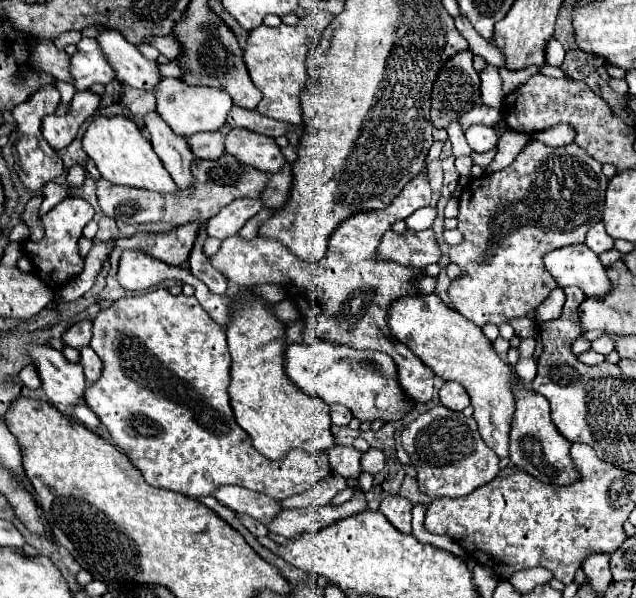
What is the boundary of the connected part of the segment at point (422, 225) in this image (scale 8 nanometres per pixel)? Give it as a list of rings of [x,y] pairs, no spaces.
[[[425,207],[425,209],[415,211],[411,217],[407,217],[405,223],[409,229],[421,231],[421,229],[429,229],[433,225],[435,217],[437,217],[437,207]]]

